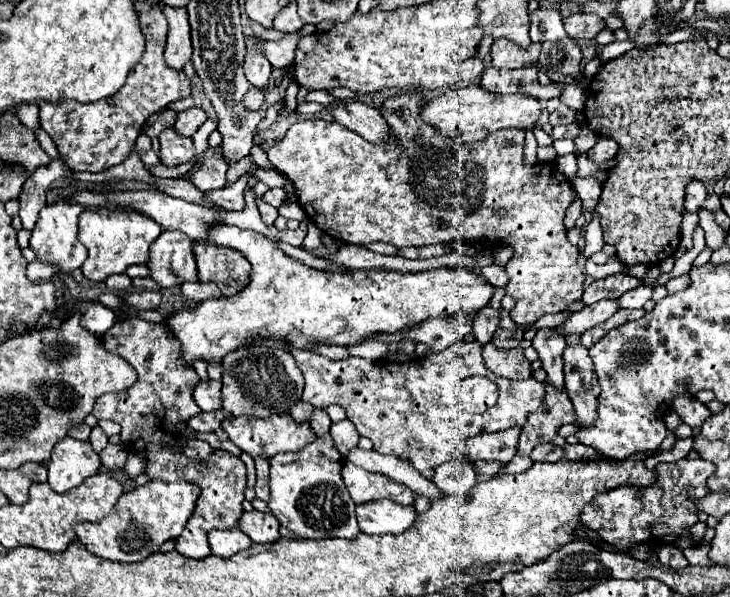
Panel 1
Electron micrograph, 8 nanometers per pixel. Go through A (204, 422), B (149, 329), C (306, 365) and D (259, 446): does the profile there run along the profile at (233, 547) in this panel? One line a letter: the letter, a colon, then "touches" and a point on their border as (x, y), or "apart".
A: apart
B: touches (212, 530)
C: apart
D: apart

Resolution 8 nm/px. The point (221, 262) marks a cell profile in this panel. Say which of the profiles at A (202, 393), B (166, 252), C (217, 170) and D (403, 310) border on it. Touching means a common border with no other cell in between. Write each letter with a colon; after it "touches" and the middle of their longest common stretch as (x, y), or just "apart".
A: apart
B: touches (195, 261)
C: apart
D: touches (243, 257)

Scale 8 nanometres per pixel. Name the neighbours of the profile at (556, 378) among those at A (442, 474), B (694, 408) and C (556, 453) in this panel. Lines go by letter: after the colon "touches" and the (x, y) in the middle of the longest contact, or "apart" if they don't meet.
A: apart
B: apart
C: apart

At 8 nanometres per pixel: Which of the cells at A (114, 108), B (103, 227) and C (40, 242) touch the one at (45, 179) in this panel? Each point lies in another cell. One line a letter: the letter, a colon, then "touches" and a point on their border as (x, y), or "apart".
A: touches (66, 165)
B: apart
C: touches (38, 216)

